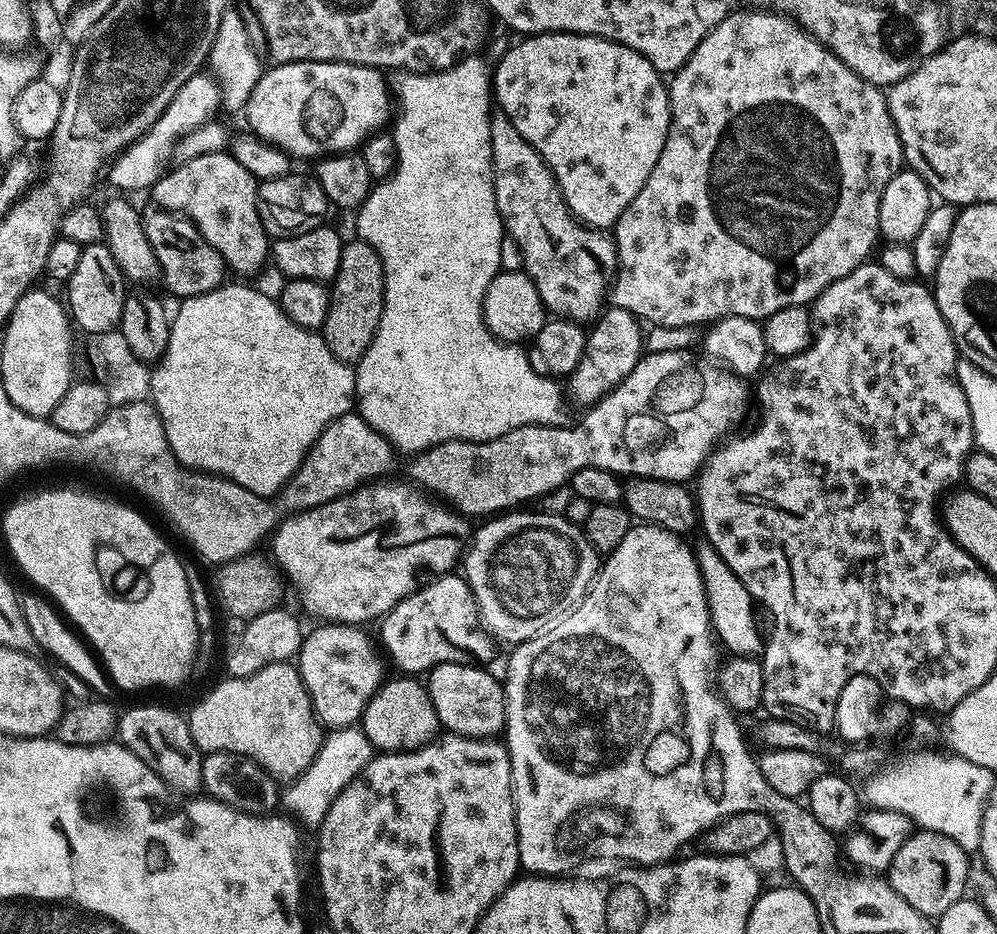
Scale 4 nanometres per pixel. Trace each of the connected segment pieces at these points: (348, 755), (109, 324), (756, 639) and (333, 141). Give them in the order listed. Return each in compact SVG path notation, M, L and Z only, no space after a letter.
M345 726L333 728L327 733L310 766L287 785L282 792L282 808L285 813L293 812L306 827L318 830L330 808L334 798L351 782L353 777L359 775L361 769L372 760L374 749L370 738L365 734L363 727Z
M89 242L83 245L78 266L66 282L68 288L66 308L75 327L77 329L80 327L84 332L92 332L91 334L113 331L122 318L122 306L126 295L124 287L126 287L124 275L120 273L118 262L114 262L114 254L110 254L107 243Z
M705 536L693 544L696 553L696 564L699 566L700 576L704 580L704 595L708 604L709 623L715 637L736 656L758 656L763 653L764 638L754 620L754 598L750 595L745 584L737 578L722 557L714 550L712 543Z
M299 60L298 62L290 62L289 64L277 64L261 71L256 85L254 86L248 101L242 109L242 116L248 119L247 126L253 133L263 139L266 143L272 144L274 147L288 154L289 157L296 156L316 156L315 158L324 158L329 154L344 154L355 146L363 145L369 136L379 133L380 128L388 120L388 84L384 81L385 73L378 68L367 68L361 64L339 64L338 62L330 62L329 60Z

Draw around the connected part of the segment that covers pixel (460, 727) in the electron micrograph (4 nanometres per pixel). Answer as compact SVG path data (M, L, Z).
M449 662L438 664L427 673L426 687L430 698L434 702L434 710L438 714L441 725L449 733L458 736L470 736L473 738L492 738L495 732L505 731L505 699L506 688L487 672L487 667L477 666L472 662Z

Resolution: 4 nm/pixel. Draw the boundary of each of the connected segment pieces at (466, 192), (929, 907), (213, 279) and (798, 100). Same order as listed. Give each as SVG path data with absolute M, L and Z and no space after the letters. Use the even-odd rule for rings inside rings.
M457 62L451 68L427 74L416 74L400 88L400 117L396 120L394 135L398 146L396 171L387 180L379 181L369 192L358 209L360 217L356 220L359 239L365 240L376 251L384 271L384 301L382 314L376 333L368 343L368 348L359 360L355 361L356 398L358 414L375 432L380 433L397 453L427 452L435 444L447 440L483 442L506 434L512 428L524 424L550 424L560 426L565 423L564 410L560 406L560 392L555 379L540 376L528 361L527 351L520 346L505 346L497 340L484 324L482 307L486 286L495 278L500 267L500 243L506 235L504 222L496 205L494 182L492 181L492 135L490 134L490 68L484 64L464 64Z
M916 830L906 842L906 846L902 846L898 854L894 854L886 872L886 879L894 891L906 898L910 906L914 906L914 910L929 918L938 918L965 895L968 860L969 853L945 832Z
M151 211L143 213L146 238L150 238L150 246L160 263L162 281L176 298L206 294L225 283L226 265L223 258L218 250L214 250L214 246L210 246L210 242L206 242L206 238L202 238L191 220L186 220L175 212Z
M743 10L744 12L729 11L724 17L721 24L711 28L709 32L702 38L699 46L690 54L688 61L680 68L677 68L671 77L670 83L667 85L668 90L668 133L664 139L662 152L658 154L658 160L654 166L654 170L650 170L650 176L646 178L646 182L642 186L642 190L638 190L638 194L630 206L624 208L624 212L617 218L614 225L614 243L616 246L616 259L618 261L614 269L614 283L610 288L610 300L613 305L622 310L632 313L633 316L641 321L649 320L652 324L666 324L670 328L682 328L686 324L704 324L707 320L711 322L719 322L726 316L745 316L751 320L760 322L765 318L773 316L778 310L789 308L795 304L808 306L815 301L817 296L822 295L829 286L838 278L842 278L846 274L850 274L850 270L854 270L860 264L865 263L869 259L868 256L877 247L876 240L880 236L880 227L878 226L878 202L882 198L882 190L886 190L886 182L890 182L890 178L894 178L894 174L901 171L902 165L905 163L904 151L900 145L900 136L896 133L890 114L888 113L888 104L883 91L875 84L868 84L861 76L854 74L854 70L850 70L846 65L837 58L829 48L819 44L813 36L809 36L803 28L794 20L788 19L774 12L765 12L763 10ZM786 114L794 114L794 118L804 118L810 120L810 124L784 124L788 118Z

